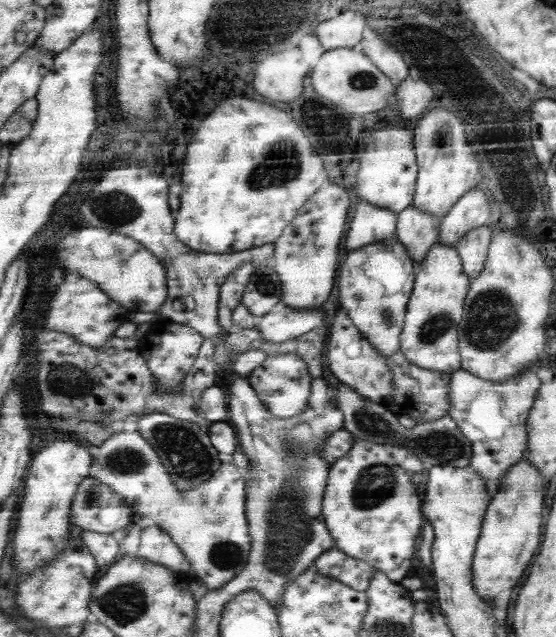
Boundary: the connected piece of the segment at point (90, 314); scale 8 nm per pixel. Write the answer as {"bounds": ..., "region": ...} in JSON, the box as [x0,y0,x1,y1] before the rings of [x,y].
{"bounds":[48,279,130,346],"region":[[[80,279],[76,283],[66,283],[58,291],[58,295],[52,301],[52,309],[48,315],[48,329],[60,329],[84,344],[96,346],[108,345],[112,336],[126,322],[130,322],[130,309],[123,303],[112,299],[112,296],[104,291],[104,288],[98,282],[88,279]]]}

